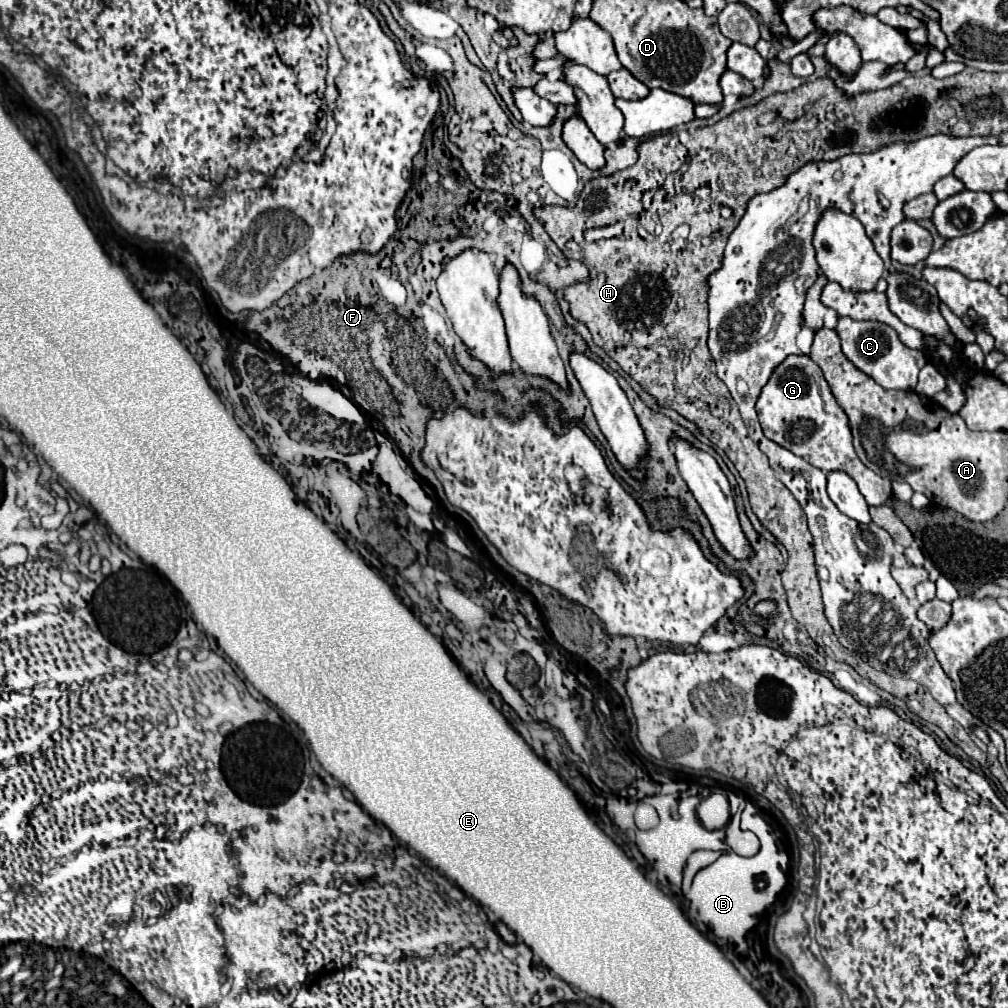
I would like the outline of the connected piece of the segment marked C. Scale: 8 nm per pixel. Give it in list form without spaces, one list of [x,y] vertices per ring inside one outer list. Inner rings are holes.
[[[840,318],[836,332],[842,340],[844,356],[856,368],[860,368],[870,378],[874,378],[882,388],[892,388],[892,390],[914,390],[916,388],[918,372],[928,364],[928,358],[918,350],[904,348],[904,344],[898,340],[892,328],[888,328],[886,324],[876,324],[876,322],[856,322],[848,318]]]

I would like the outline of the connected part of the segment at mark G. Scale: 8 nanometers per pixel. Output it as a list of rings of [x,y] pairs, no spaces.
[[[788,356],[788,360],[776,368],[756,402],[756,412],[768,440],[794,452],[796,456],[808,458],[812,466],[824,472],[846,472],[854,478],[870,506],[882,506],[892,496],[890,482],[866,468],[856,456],[848,416],[838,406],[820,366],[810,356]]]

